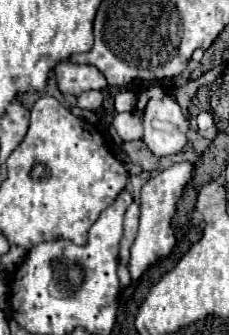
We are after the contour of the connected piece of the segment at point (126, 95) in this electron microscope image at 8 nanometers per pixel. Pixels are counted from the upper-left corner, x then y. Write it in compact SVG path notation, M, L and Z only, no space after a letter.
M123 90L115 97L115 111L117 113L130 112L134 110L136 105L137 95L135 90Z

